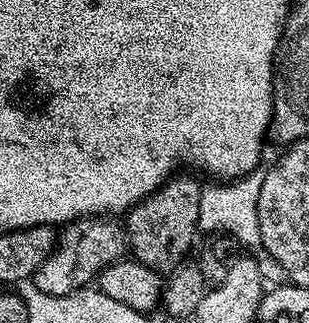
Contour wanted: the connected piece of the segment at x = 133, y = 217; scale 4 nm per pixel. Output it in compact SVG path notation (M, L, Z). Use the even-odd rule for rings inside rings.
M171 177L164 185L159 186L154 193L130 207L124 218L125 241L128 250L137 261L147 268L157 272L169 272L183 265L187 261L186 253L195 245L194 234L199 233L198 213L200 212L200 200L203 187L194 178Z

